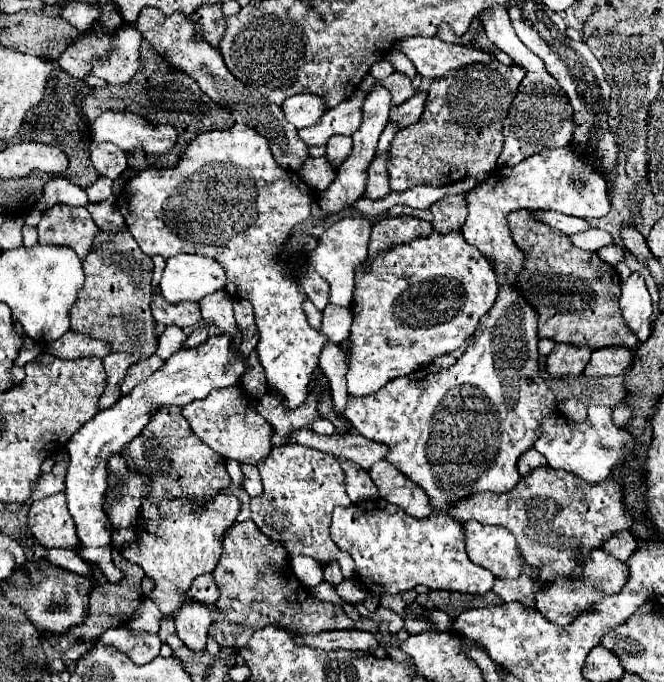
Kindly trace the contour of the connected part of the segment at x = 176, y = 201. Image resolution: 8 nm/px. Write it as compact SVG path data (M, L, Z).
M236 124L230 130L202 132L192 140L188 150L182 154L174 168L148 168L132 178L122 192L120 206L126 218L126 226L138 246L148 256L176 256L182 252L204 254L218 260L226 268L226 292L232 298L246 298L254 306L256 328L258 328L258 358L264 366L270 388L278 388L286 396L286 404L296 408L306 400L312 372L318 368L322 348L332 342L340 344L350 336L354 316L351 308L329 304L322 311L320 330L314 330L302 310L308 298L300 284L300 270L306 262L300 250L290 248L292 226L304 222L310 216L316 194L306 186L296 172L286 172L274 164L268 140L246 124Z

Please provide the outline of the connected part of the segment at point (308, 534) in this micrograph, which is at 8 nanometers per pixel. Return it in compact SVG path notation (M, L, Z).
M284 444L282 448L272 448L272 452L258 464L258 470L264 482L264 494L252 498L250 502L252 520L256 526L266 536L286 544L290 556L310 556L320 564L330 564L336 560L344 578L354 578L354 560L350 560L350 554L342 552L332 542L328 530L334 506L352 504L344 490L344 472L338 460L316 448Z

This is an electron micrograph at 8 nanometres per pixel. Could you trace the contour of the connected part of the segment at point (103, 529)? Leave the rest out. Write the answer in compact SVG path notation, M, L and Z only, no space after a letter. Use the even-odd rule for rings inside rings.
M212 336L204 344L192 350L178 350L172 354L166 364L156 370L148 380L138 384L130 394L122 396L114 408L98 412L86 426L82 426L68 442L70 466L66 474L66 498L68 510L74 518L78 538L82 542L80 556L96 564L108 580L118 582L122 572L114 566L110 550L110 520L102 510L102 496L106 492L106 462L110 454L120 452L124 444L128 444L148 422L148 412L154 412L162 406L184 406L198 398L206 398L216 388L234 386L240 376L246 372L246 362L238 356L238 352L230 352L230 338L228 336Z

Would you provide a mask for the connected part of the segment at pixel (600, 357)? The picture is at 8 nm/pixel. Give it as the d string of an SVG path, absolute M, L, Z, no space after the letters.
M610 346L592 352L588 366L584 368L586 376L618 376L632 364L632 350L624 346Z

